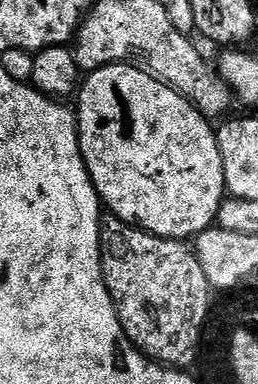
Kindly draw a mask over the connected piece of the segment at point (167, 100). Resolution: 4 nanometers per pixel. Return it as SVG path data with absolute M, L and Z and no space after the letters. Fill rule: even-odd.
M137 64L106 65L103 69L93 70L87 77L90 78L87 81L85 78L81 82L76 93L76 102L78 101L78 105L76 104L78 138L80 139L80 151L90 176L90 182L94 185L94 190L98 192L101 204L121 221L127 221L128 224L142 229L145 233L151 233L157 237L167 237L173 241L185 242L187 239L211 228L217 222L218 209L227 196L224 163L220 159L220 147L218 146L218 134L215 126L207 118L203 117L201 111L191 101L181 97L172 86L165 85L157 77Z

